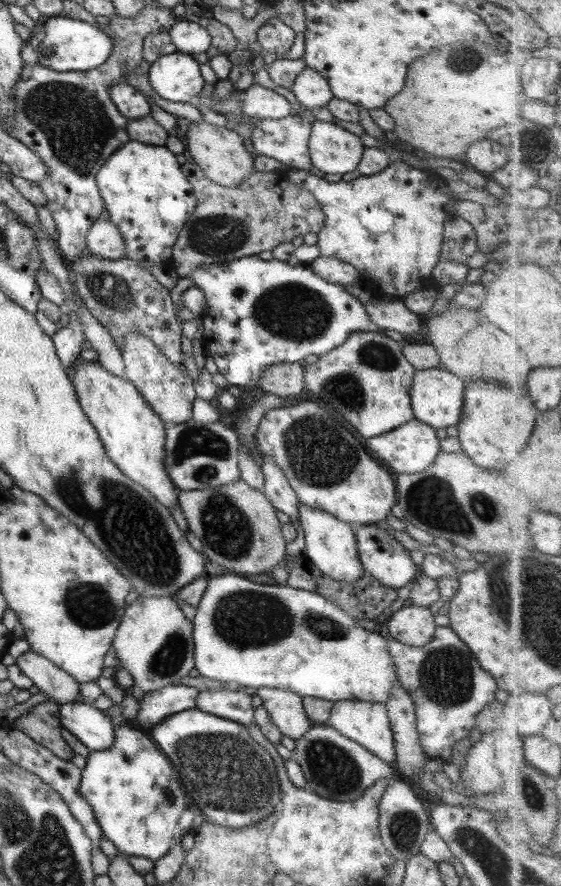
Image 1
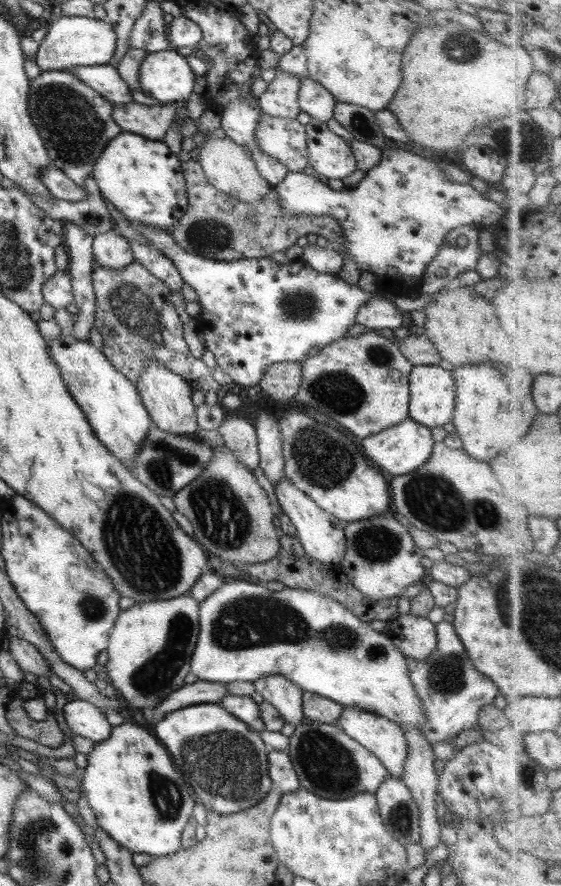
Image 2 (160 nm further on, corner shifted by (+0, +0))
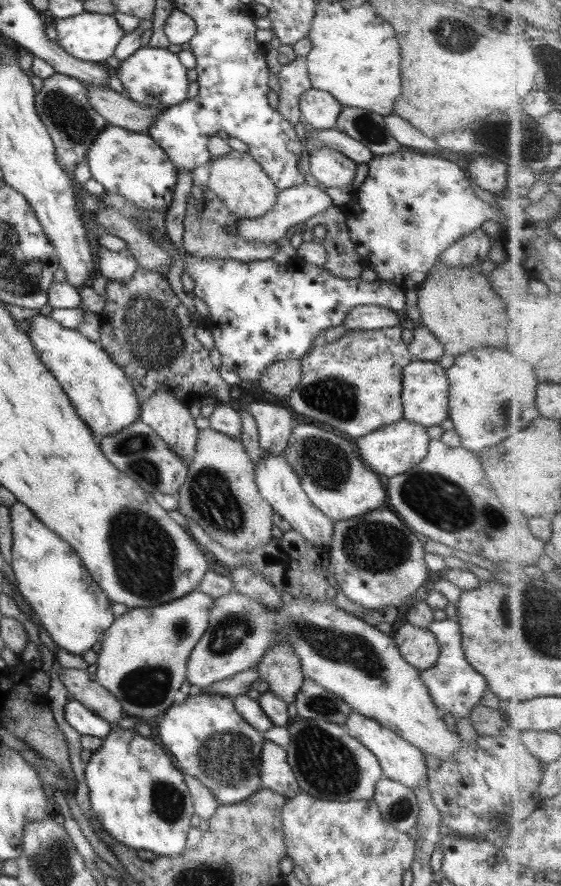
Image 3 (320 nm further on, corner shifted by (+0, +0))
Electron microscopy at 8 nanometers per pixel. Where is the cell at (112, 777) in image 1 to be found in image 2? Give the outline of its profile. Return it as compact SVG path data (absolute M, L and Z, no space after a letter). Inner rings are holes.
M121 723L110 728L109 736L105 740L94 743L91 752L86 755L86 761L81 785L88 805L95 815L97 827L105 831L121 848L131 853L167 858L180 849L181 831L192 816L195 797L192 788L181 778L165 747L156 737L135 724Z

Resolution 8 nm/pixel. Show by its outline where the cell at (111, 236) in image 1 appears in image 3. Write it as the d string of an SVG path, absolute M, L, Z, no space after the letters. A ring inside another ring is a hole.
M97 245L98 270L97 275L105 276L107 280L126 282L138 269L136 258L128 248L122 251L109 251Z

